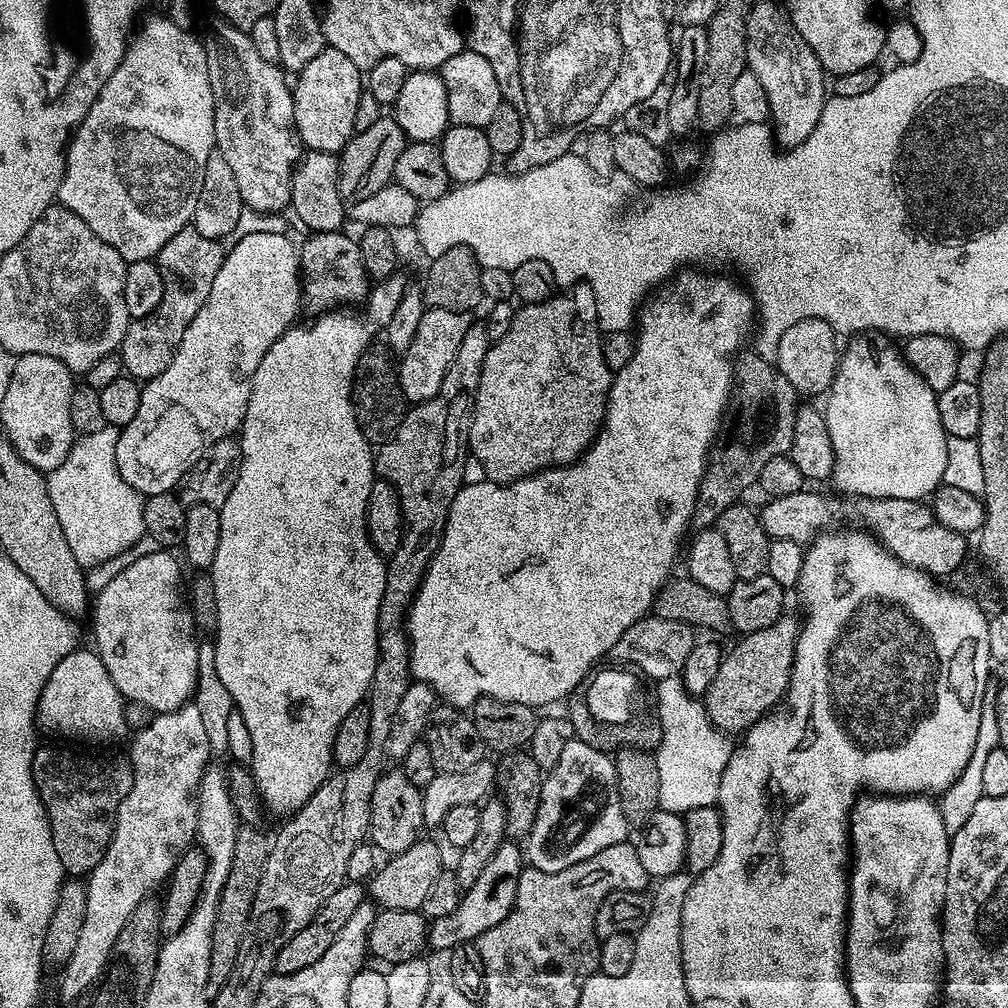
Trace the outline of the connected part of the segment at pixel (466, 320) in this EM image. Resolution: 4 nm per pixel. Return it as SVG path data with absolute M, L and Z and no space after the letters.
M436 308L425 311L422 322L418 322L414 342L410 342L410 346L398 360L400 389L405 401L420 404L438 394L438 386L442 386L442 378L446 378L446 370L450 370L450 362L454 362L454 354L458 354L458 346L462 338L466 338L466 330L470 330L473 322L472 312Z

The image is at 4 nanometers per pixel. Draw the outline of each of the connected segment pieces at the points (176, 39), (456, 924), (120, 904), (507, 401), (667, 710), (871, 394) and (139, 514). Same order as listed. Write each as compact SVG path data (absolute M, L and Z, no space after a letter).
M164 14L142 24L135 29L134 39L124 51L122 62L118 62L118 70L114 70L114 74L110 74L110 78L106 78L106 86L102 86L94 106L90 106L86 118L75 130L66 149L64 177L60 183L58 197L59 203L74 214L78 214L78 218L82 218L82 222L86 222L86 226L90 226L90 230L94 230L94 234L98 234L98 238L102 238L102 242L114 246L114 250L118 250L118 254L125 262L150 260L159 256L162 246L166 246L166 242L170 242L170 238L174 238L174 234L178 234L178 230L191 225L192 215L198 206L198 194L202 190L206 162L216 148L214 94L210 90L210 74L206 70L206 50L203 43L197 37L195 40L189 29L178 26Z
M505 842L494 850L494 856L486 862L482 874L474 882L474 886L463 889L458 906L446 918L438 918L428 925L428 944L436 947L441 954L447 953L459 944L470 944L478 939L490 926L498 926L506 914L512 912L514 898L518 890L518 878L526 866L526 856L516 842Z
M196 702L184 704L178 710L170 710L153 715L151 722L131 737L132 752L132 785L130 794L122 798L122 806L118 806L116 825L108 843L108 849L102 854L98 866L86 877L86 919L83 922L78 942L74 946L74 954L70 954L67 964L63 965L64 974L60 978L60 996L69 1002L80 999L81 994L96 981L98 974L106 966L110 954L114 950L114 942L118 942L118 934L122 934L122 926L134 914L141 902L153 895L156 887L163 885L171 877L181 856L193 847L196 840L196 793L200 791L200 779L205 768L209 767L213 755L208 745L210 733L204 721L204 712Z
M580 282L571 289L571 292L572 296L554 294L548 300L537 304L517 307L514 322L510 322L510 330L506 330L502 338L491 341L486 362L482 362L482 374L478 382L476 398L472 401L472 419L468 425L468 450L471 456L478 458L478 462L482 462L485 477L494 484L512 484L515 480L533 476L535 472L542 472L546 468L573 464L591 446L596 439L596 433L600 430L600 425L604 422L604 411L608 405L614 372L606 366L606 358L602 354L602 333L599 324L596 323L594 290L590 290L587 282Z
M671 676L659 681L654 688L654 711L658 717L660 742L655 745L654 755L658 766L658 802L666 812L686 813L698 806L713 806L718 798L722 774L726 762L732 757L733 741L719 728L715 728L712 719L704 710L704 705L684 689L685 681L680 676Z
M856 338L852 345L843 349L840 357L840 365L836 367L836 377L832 383L830 391L827 393L826 401L828 405L823 405L822 411L824 421L830 430L830 442L834 442L834 470L832 471L831 483L836 483L835 491L843 494L848 498L857 496L869 496L877 500L878 498L906 498L907 500L923 501L931 497L932 493L940 487L944 479L946 470L946 444L948 433L942 426L942 418L938 414L938 402L936 401L938 393L926 386L922 379L913 368L905 362L901 349L896 348L879 348L872 338Z
M104 426L102 430L79 435L74 441L70 454L61 466L47 473L47 493L53 503L54 512L61 523L66 542L74 553L74 558L83 568L96 566L130 549L145 533L144 500L118 470L117 438L119 429Z

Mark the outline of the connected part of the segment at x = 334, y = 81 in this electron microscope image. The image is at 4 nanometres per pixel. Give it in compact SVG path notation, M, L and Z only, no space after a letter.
M326 46L318 58L306 62L295 80L292 101L296 135L301 145L313 152L339 154L355 133L354 114L362 93L362 69L354 66L342 50Z

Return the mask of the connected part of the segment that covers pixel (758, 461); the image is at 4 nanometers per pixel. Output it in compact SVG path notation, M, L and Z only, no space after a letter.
M752 350L735 357L734 387L726 427L712 446L696 499L696 513L692 516L692 524L697 529L713 527L722 510L737 503L743 497L740 495L757 483L766 462L791 453L797 407L798 393L773 361L763 360Z

